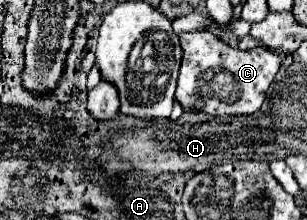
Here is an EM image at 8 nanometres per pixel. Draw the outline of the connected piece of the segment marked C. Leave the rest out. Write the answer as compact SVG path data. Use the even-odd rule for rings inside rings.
M181 32L179 42L183 48L183 60L181 60L175 100L181 104L183 110L193 108L211 116L249 116L261 108L261 104L265 102L265 94L281 66L281 58L275 52L267 48L253 48L247 52L233 50L209 32Z

